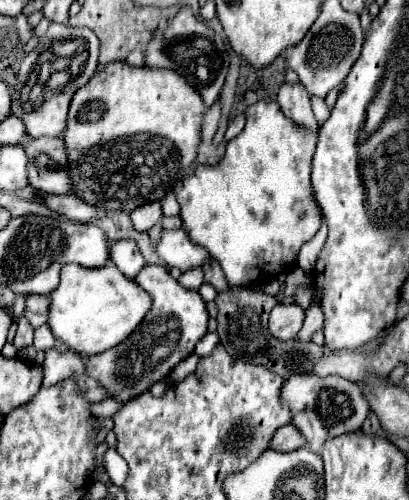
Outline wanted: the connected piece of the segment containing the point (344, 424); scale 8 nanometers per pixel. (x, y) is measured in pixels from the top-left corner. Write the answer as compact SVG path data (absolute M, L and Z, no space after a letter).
M290 376L282 384L282 400L292 412L292 424L302 432L306 446L316 454L322 452L328 438L356 432L370 412L370 404L362 396L360 386L342 376Z

